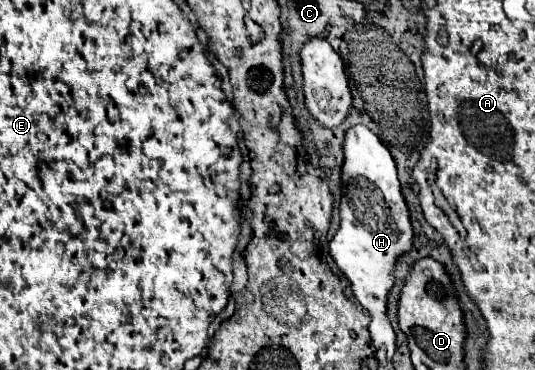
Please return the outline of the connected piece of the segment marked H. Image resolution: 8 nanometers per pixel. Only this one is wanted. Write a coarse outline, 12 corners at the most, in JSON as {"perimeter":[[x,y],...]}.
{"perimeter":[[364,124],[344,136],[330,256],[370,312],[374,346],[394,262],[412,248],[396,164]]}

